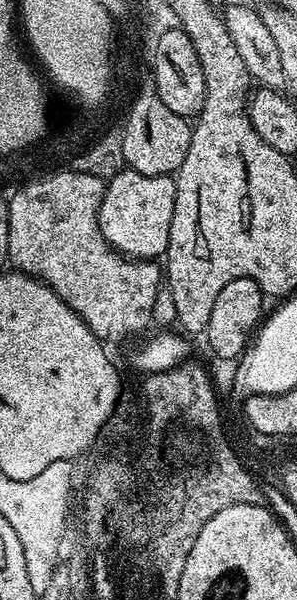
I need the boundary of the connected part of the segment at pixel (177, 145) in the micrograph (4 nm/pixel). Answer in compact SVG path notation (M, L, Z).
M147 89L139 94L136 92L130 102L126 134L122 137L124 162L141 175L165 177L178 174L181 163L185 163L185 155L189 155L192 126L188 118L169 111L169 107L161 103L158 93Z

